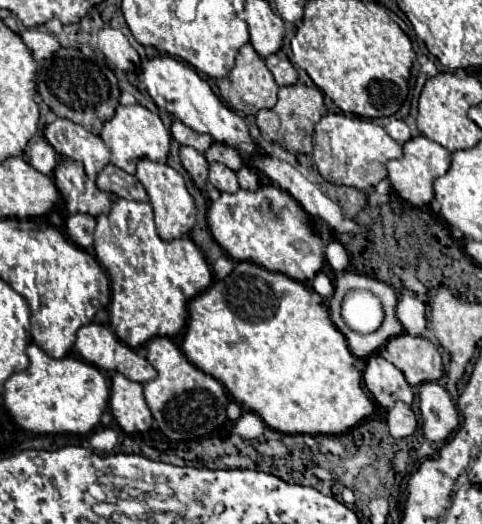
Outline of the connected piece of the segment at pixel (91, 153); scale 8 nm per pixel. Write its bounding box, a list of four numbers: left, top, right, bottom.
[45,117,109,177]

